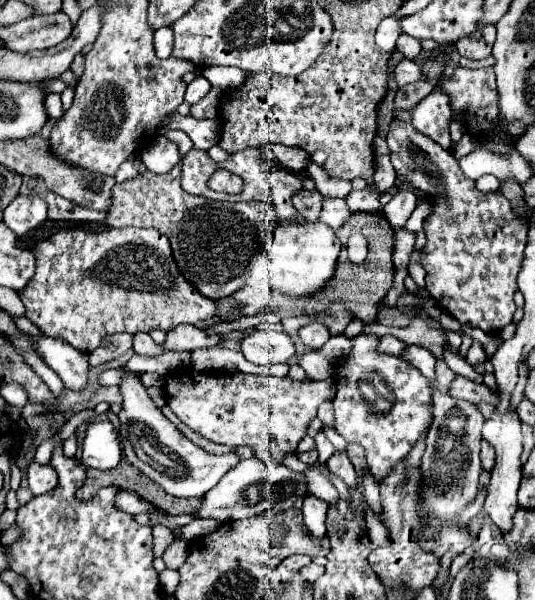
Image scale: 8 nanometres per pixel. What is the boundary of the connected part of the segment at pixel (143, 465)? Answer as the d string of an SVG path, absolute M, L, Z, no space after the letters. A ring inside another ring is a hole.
M125 365L119 369L125 373L119 383L119 389L123 395L123 407L119 413L119 421L121 421L119 439L121 439L121 447L123 447L129 463L139 467L149 479L159 483L173 497L205 495L205 491L209 491L209 487L213 487L213 483L217 483L217 479L221 479L221 475L225 475L225 471L229 471L231 467L235 467L239 463L237 455L227 453L227 455L217 457L217 455L211 455L211 453L203 451L201 447L193 445L191 441L187 441L177 431L177 427L161 413L161 409L155 407L155 403L151 401L151 397L147 395L147 391L143 387L143 383L139 381L139 377L135 373L131 373Z

